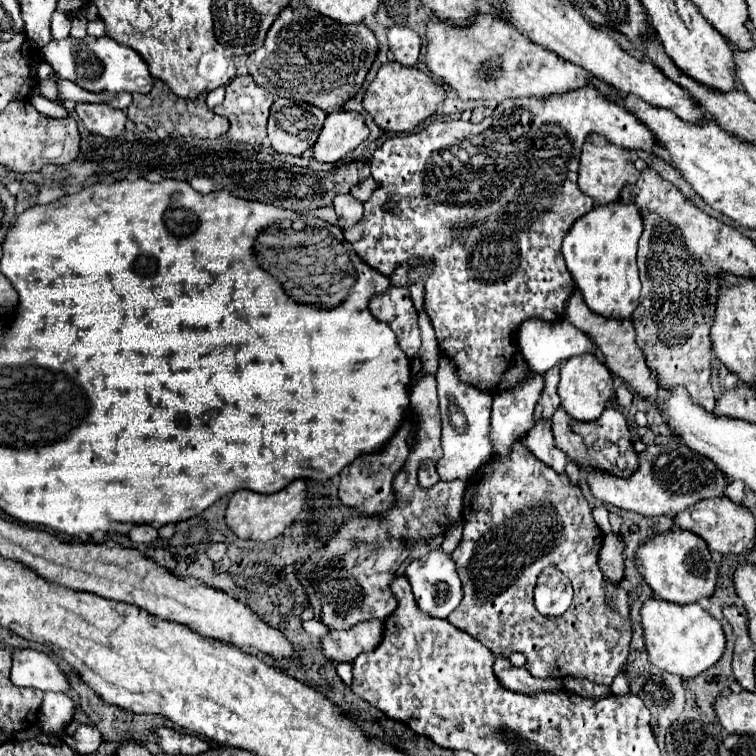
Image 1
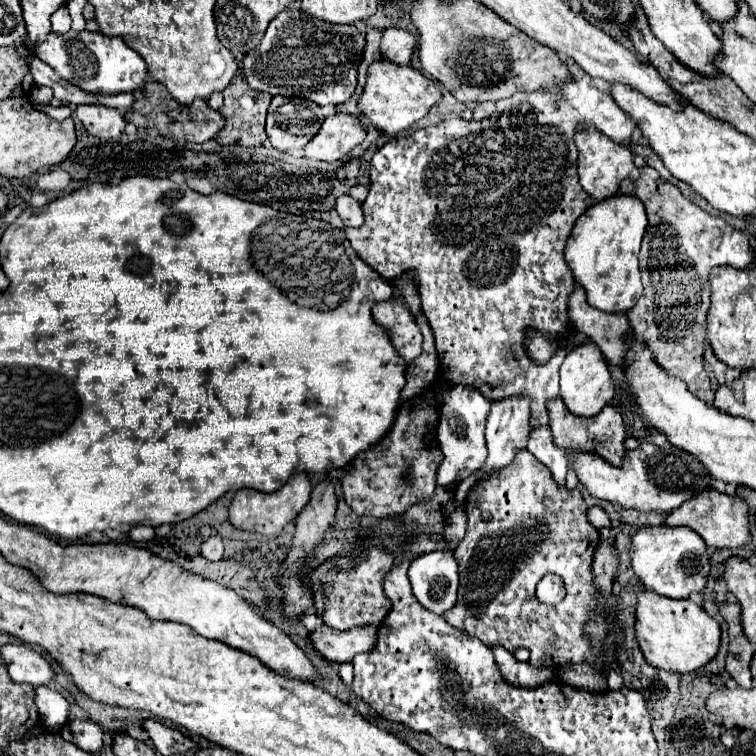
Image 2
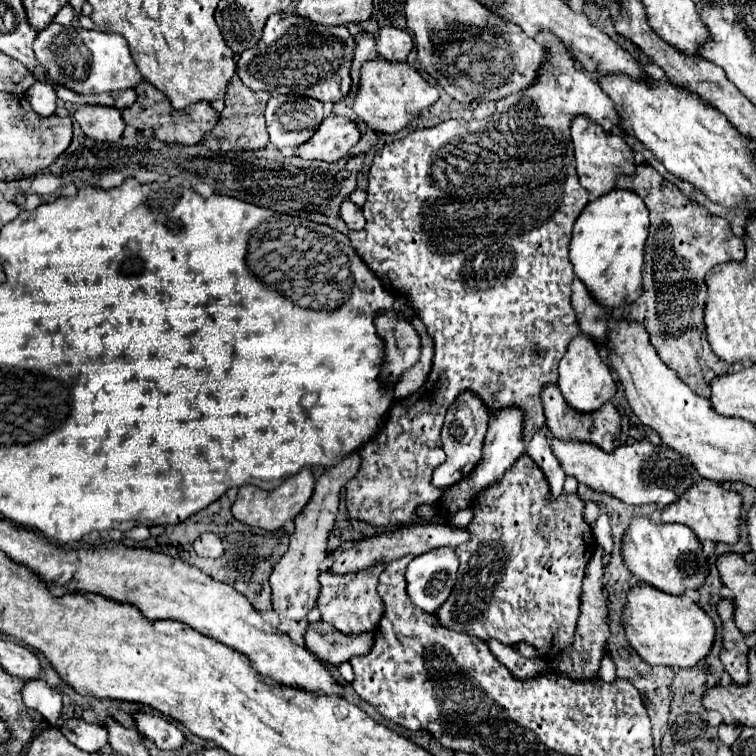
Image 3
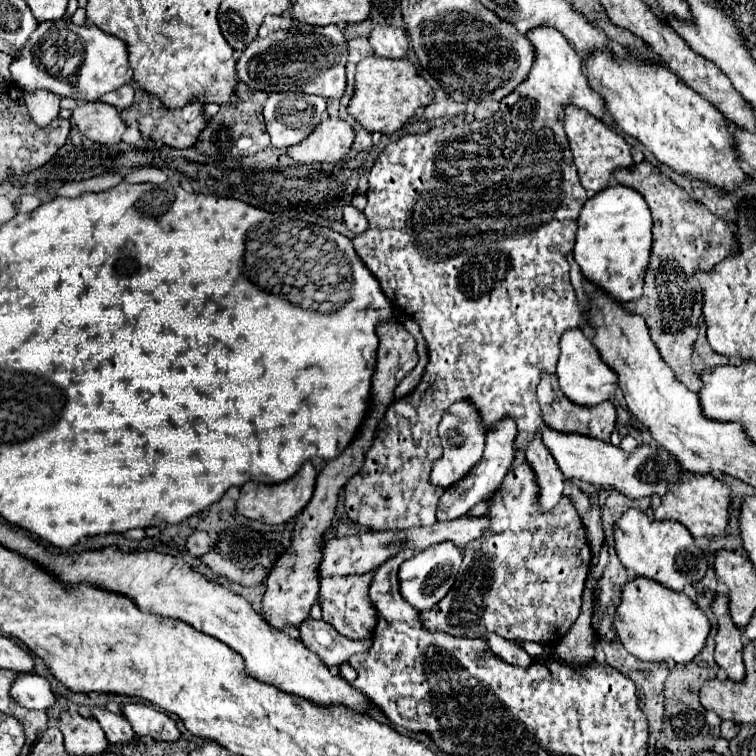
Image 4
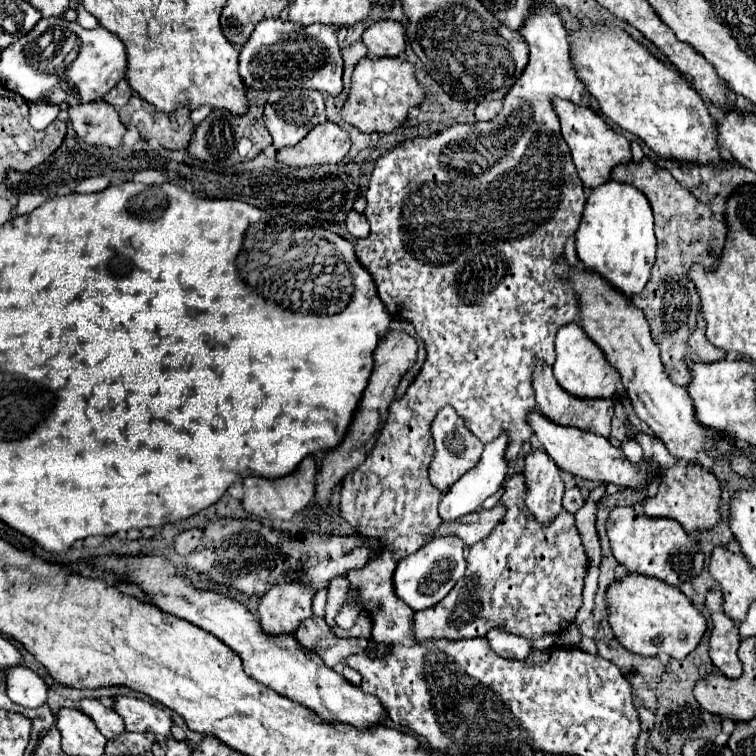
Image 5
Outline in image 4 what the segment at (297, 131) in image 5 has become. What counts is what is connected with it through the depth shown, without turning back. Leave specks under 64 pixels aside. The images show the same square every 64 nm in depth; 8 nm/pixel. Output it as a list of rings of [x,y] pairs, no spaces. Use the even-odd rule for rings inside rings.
[[[304,92],[270,94],[264,106],[264,120],[266,120],[268,134],[272,138],[272,146],[290,148],[294,144],[300,144],[320,124],[324,110],[326,110],[326,100],[320,100],[320,96],[310,96]]]

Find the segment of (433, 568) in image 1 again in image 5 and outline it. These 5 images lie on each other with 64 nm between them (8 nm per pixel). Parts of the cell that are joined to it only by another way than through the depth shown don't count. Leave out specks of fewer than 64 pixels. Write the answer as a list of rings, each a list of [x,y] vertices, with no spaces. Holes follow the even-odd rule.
[[[456,536],[436,538],[430,540],[412,556],[406,556],[406,560],[400,560],[394,572],[394,592],[416,612],[426,610],[438,604],[454,588],[454,584],[464,576],[464,570],[466,570],[464,542],[456,540]]]

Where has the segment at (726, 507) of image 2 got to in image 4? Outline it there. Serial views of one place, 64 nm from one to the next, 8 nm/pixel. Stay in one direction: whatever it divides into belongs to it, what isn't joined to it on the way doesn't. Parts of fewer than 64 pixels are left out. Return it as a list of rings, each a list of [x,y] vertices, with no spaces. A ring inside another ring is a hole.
[[[684,472],[684,480],[670,488],[668,496],[662,498],[662,504],[654,510],[656,520],[676,520],[684,524],[694,538],[702,536],[726,536],[728,520],[730,520],[730,486],[716,480],[714,476],[694,476]]]

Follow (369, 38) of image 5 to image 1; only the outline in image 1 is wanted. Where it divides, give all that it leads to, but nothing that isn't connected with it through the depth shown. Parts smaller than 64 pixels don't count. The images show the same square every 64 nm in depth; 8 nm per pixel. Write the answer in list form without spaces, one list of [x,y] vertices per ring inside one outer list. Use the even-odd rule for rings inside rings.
[[[394,26],[388,30],[388,44],[390,44],[390,52],[394,52],[394,56],[400,64],[416,66],[420,48],[424,42],[414,30]]]

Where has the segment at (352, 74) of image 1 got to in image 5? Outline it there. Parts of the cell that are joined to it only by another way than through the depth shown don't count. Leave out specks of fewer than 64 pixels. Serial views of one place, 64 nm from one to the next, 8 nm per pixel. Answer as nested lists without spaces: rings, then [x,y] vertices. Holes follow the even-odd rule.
[[[266,18],[242,46],[238,70],[242,82],[254,90],[270,92],[278,88],[308,88],[338,96],[342,92],[342,54],[336,28],[326,24],[302,26],[290,20]]]

